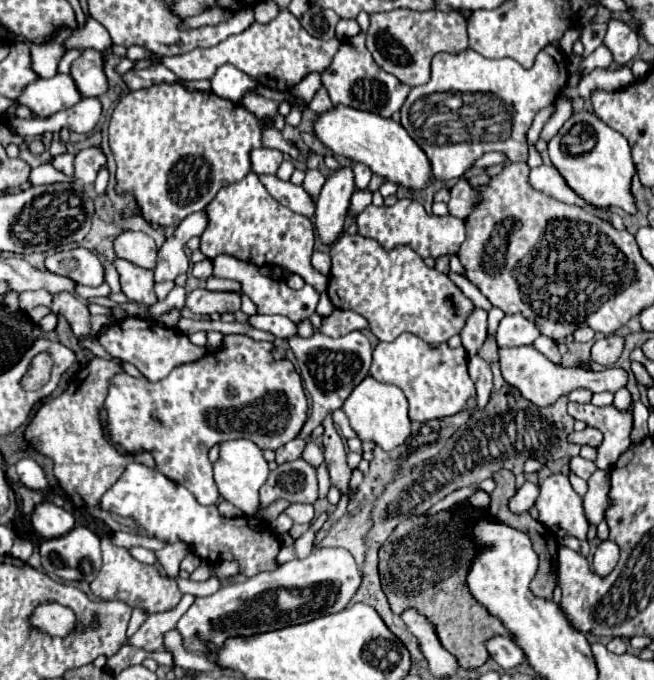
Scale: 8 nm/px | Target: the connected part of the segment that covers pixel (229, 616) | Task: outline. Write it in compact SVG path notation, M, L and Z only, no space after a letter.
M321 548L321 550L311 552L311 556L307 556L305 560L295 558L291 562L279 566L277 570L259 572L243 582L229 582L227 586L219 588L215 594L197 598L193 602L193 606L177 622L177 630L181 632L187 650L207 652L207 648L203 646L205 640L211 640L215 646L219 646L219 644L223 644L223 640L227 640L231 636L251 636L255 632L269 632L275 628L283 628L287 624L301 624L301 622L307 622L307 620L313 620L313 618L319 618L325 614L339 612L349 604L349 600L357 592L359 584L361 584L361 572L357 570L357 564L347 550Z

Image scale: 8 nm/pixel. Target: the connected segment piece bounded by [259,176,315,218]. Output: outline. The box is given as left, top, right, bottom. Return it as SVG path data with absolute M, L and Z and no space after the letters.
M259 176L269 190L269 194L279 200L283 206L291 208L297 214L303 214L311 218L315 214L315 208L309 208L309 194L303 186L295 186L291 182L283 182L277 176Z

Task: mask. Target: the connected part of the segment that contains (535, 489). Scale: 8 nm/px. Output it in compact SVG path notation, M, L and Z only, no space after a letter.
M525 482L521 488L517 488L515 496L509 500L509 510L513 514L529 512L535 506L537 496L539 496L539 486L533 482Z

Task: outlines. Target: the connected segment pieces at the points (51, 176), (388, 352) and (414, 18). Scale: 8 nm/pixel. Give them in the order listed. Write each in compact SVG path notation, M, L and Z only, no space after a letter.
M41 164L37 168L31 170L31 176L29 176L29 182L33 186L39 186L39 184L55 184L55 182L71 182L75 180L73 176L65 176L63 172L55 170L51 164Z
M401 334L393 342L379 342L373 350L369 374L379 382L399 386L409 400L409 418L417 422L453 416L467 406L469 398L475 398L475 384L467 374L467 354L463 348L451 350L447 344L429 348L413 334Z
M391 10L391 12L377 12L371 14L371 26L367 30L367 50L371 52L373 60L389 74L399 78L407 86L421 86L429 80L429 64L437 52L463 52L467 48L467 22L459 12L437 12L437 10Z

